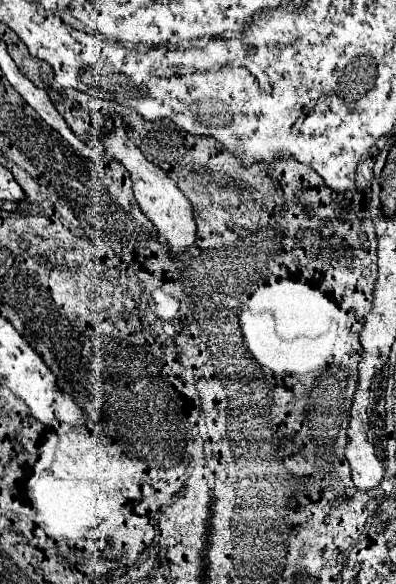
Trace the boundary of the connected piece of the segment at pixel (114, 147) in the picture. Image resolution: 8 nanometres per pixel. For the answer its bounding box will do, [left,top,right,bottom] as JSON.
[100,129,196,255]

